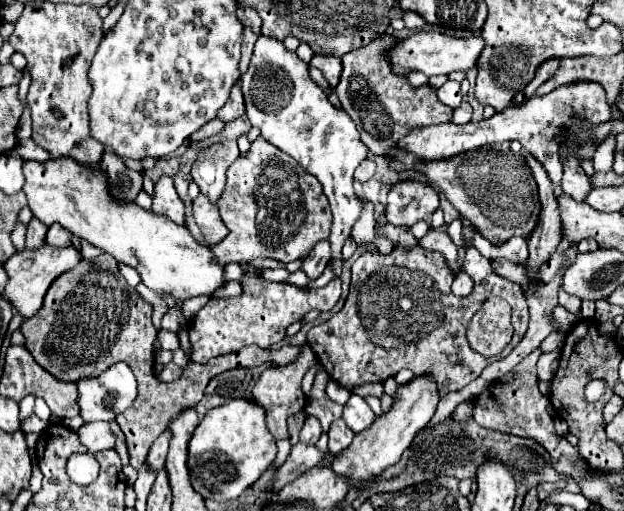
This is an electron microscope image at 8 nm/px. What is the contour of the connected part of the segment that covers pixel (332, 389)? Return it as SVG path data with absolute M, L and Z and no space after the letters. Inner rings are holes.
M329 381L329 383L327 383L327 395L329 395L329 397L335 401L335 403L339 403L339 405L345 405L351 393L349 393L349 391L345 391L343 387L339 387L337 383Z

